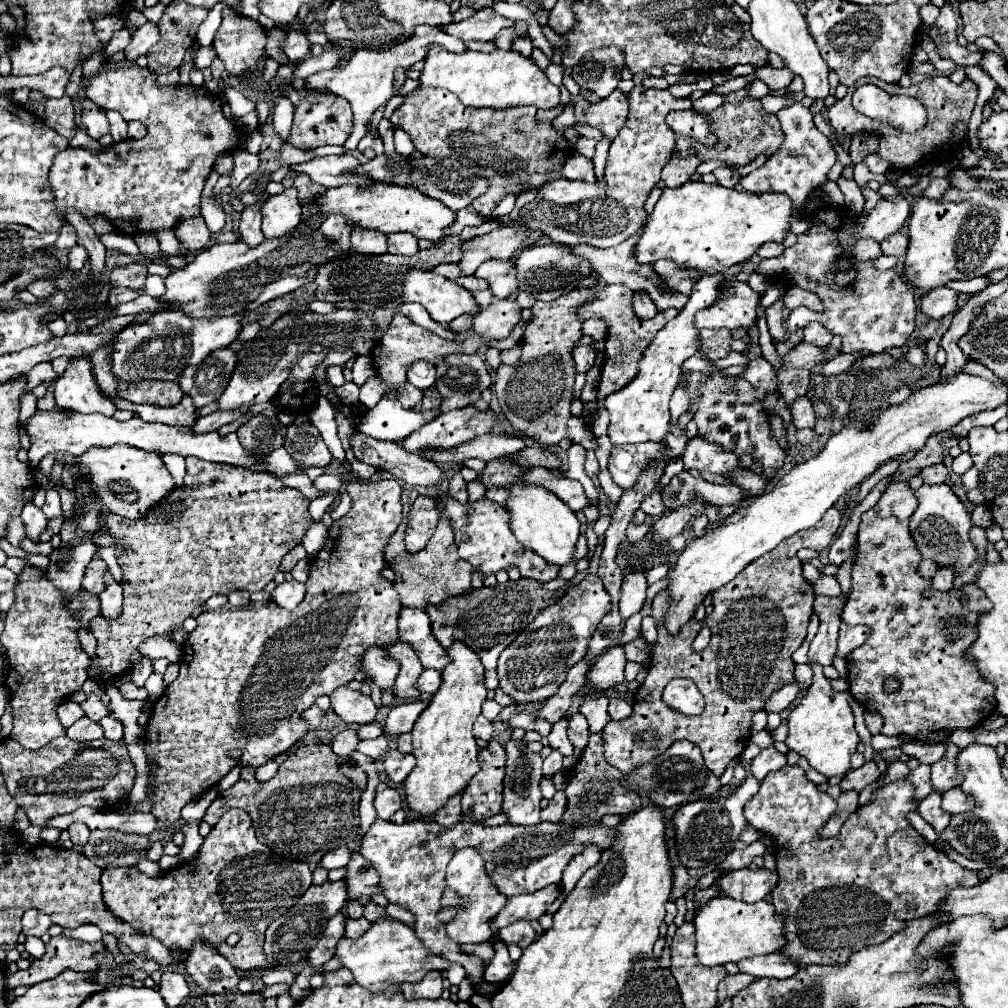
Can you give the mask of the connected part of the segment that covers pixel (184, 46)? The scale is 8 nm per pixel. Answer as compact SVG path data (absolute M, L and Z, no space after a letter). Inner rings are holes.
M171 2L157 22L161 40L149 52L149 70L153 74L169 74L179 68L185 52L195 44L197 28L205 18L205 8Z

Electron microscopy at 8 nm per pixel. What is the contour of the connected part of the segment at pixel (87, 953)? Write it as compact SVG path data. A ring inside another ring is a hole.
M55 936L45 946L45 954L37 960L31 960L31 966L27 970L19 970L11 976L7 976L5 984L7 988L17 986L33 986L43 980L51 980L63 970L75 970L75 972L91 972L97 968L95 954L105 954L103 942L81 942L67 936Z

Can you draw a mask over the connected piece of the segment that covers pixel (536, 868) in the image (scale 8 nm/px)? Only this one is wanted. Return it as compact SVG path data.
M431 818L415 820L405 824L393 824L389 820L375 820L371 830L365 834L361 842L361 856L365 856L373 868L381 876L379 890L387 896L389 902L399 904L411 910L415 918L415 932L419 940L429 948L441 952L447 960L455 960L463 964L467 978L473 984L483 980L483 966L485 962L477 956L467 956L461 950L461 944L451 940L445 932L445 922L437 918L441 912L441 896L445 890L445 868L451 856L459 848L481 848L481 852L489 852L489 860L493 860L493 878L491 882L503 896L517 896L537 892L549 884L559 884L563 868L569 864L573 856L583 852L587 846L595 844L601 850L611 848L617 830L605 828L601 822L583 824L579 828L571 828L563 822L541 822L537 826L483 826L475 822L459 822L453 828L443 828Z

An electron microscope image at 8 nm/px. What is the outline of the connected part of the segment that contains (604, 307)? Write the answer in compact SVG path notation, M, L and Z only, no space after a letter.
M619 284L605 286L603 290L597 292L597 300L581 306L579 316L583 316L583 320L587 320L591 316L599 316L609 326L607 342L605 342L605 364L603 364L603 370L601 370L601 382L599 382L599 390L597 390L599 400L605 400L611 392L617 392L619 388L625 388L635 378L637 364L639 364L645 348L651 344L655 334L669 320L673 320L677 314L679 314L679 310L669 308L669 310L657 312L657 316L651 318L651 320L639 320L633 312L633 292L629 288L619 286Z

